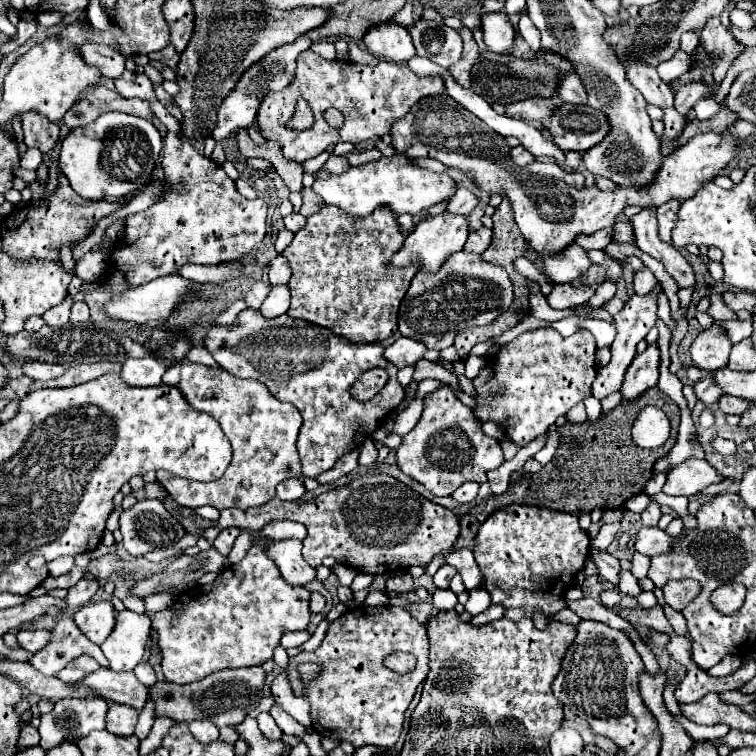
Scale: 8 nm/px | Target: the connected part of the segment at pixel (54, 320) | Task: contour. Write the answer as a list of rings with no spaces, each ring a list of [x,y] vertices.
[[[66,298],[64,304],[58,304],[56,308],[50,308],[48,312],[44,312],[44,322],[50,326],[50,328],[62,328],[64,324],[68,324],[68,318],[70,318],[70,308],[72,308],[72,300]]]

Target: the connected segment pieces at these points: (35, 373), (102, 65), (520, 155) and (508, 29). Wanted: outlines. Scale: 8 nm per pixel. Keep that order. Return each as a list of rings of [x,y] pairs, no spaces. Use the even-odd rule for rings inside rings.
[[[32,362],[32,364],[24,364],[22,366],[24,374],[30,376],[32,380],[50,380],[50,378],[58,378],[64,368],[60,364],[40,364],[40,362]]]
[[[84,44],[84,48],[80,48],[80,50],[84,52],[84,60],[88,60],[88,64],[98,64],[98,68],[102,70],[102,74],[106,78],[118,78],[124,72],[126,58],[120,52],[116,52],[114,48]]]
[[[516,146],[516,148],[512,148],[512,160],[516,160],[520,166],[528,166],[528,164],[536,162],[536,156],[532,156],[524,146]]]
[[[488,12],[482,16],[484,42],[490,52],[512,54],[514,50],[514,28],[504,12]]]

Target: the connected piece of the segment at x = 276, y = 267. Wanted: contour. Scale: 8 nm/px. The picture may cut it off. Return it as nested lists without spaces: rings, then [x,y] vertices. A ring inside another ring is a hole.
[[[278,254],[278,256],[270,262],[270,272],[268,272],[270,284],[272,284],[272,286],[276,286],[276,284],[288,284],[290,276],[292,276],[292,268],[290,268],[288,260],[286,260],[282,254]]]

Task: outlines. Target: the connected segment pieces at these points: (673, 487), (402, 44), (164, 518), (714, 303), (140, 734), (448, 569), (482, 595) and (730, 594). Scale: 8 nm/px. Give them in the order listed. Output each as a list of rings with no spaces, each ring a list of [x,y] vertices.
[[[690,458],[668,472],[662,492],[668,496],[690,496],[722,480],[724,478],[706,460]]]
[[[392,22],[370,28],[362,42],[374,56],[386,58],[390,62],[408,62],[412,56],[416,56],[410,34]]]
[[[138,500],[120,516],[122,544],[132,556],[144,556],[156,548],[170,548],[186,534],[160,500]]]
[[[712,292],[710,296],[710,308],[708,308],[708,314],[714,318],[714,320],[722,320],[722,318],[736,318],[736,314],[724,304],[722,296],[718,292]]]
[[[146,704],[146,706],[144,706],[144,710],[140,712],[140,718],[138,718],[138,724],[136,724],[134,736],[136,736],[138,740],[144,740],[144,738],[148,736],[148,732],[150,732],[152,724],[154,724],[154,712],[152,712],[152,704]]]
[[[444,564],[444,566],[440,566],[440,570],[434,574],[434,584],[436,584],[438,588],[448,588],[454,574],[456,574],[456,568],[450,566],[450,564]]]
[[[478,586],[478,588],[470,590],[470,600],[466,602],[466,610],[472,616],[484,612],[488,606],[490,606],[490,592],[484,586]]]
[[[724,584],[712,592],[712,604],[720,608],[720,612],[736,612],[745,600],[746,588],[743,584]]]

